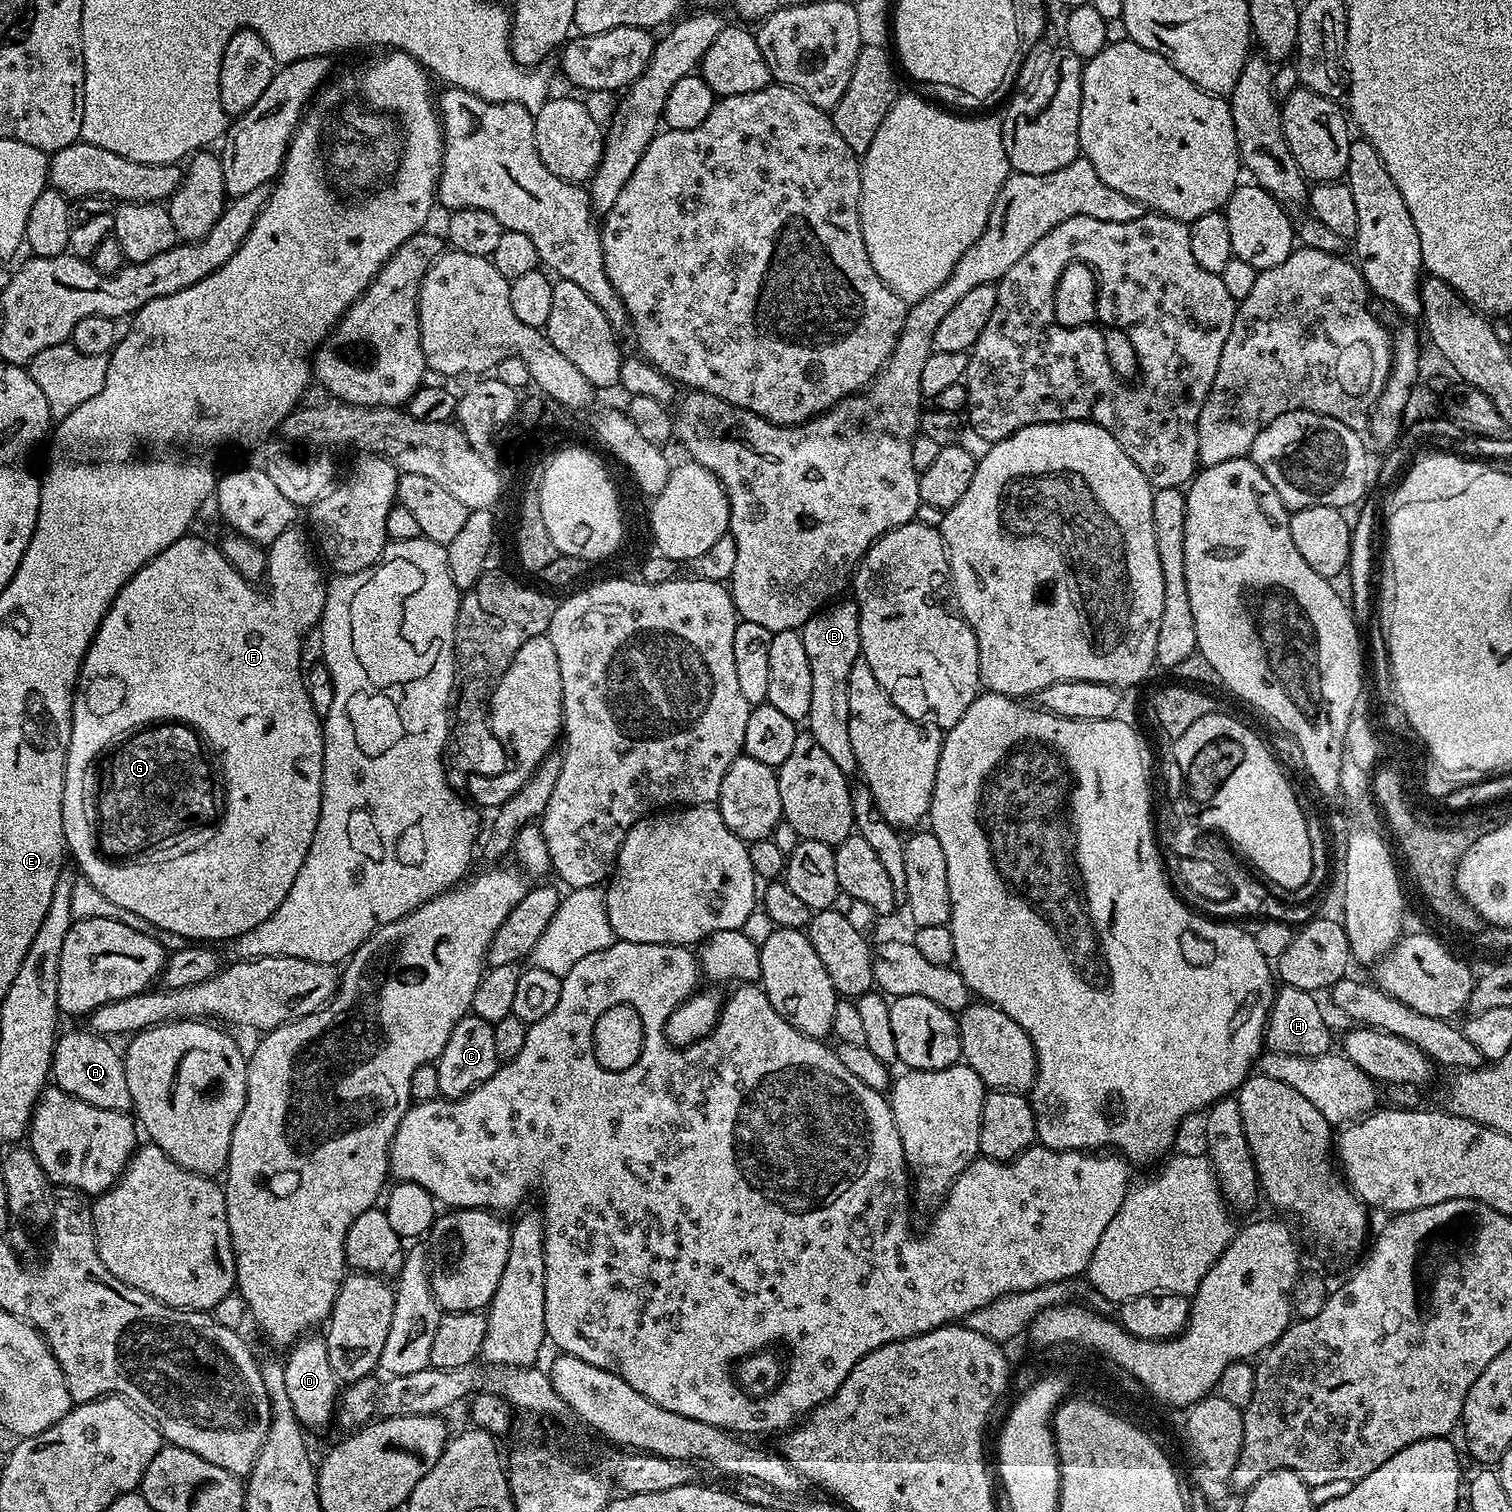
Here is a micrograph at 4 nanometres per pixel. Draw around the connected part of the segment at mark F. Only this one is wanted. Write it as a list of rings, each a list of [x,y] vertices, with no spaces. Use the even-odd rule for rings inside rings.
[[[293,526],[287,528],[267,549],[268,553],[268,571],[266,581],[268,580],[268,593],[259,592],[257,585],[253,581],[242,578],[230,562],[220,552],[215,543],[203,540],[200,536],[189,534],[184,536],[178,542],[166,546],[162,554],[158,554],[138,574],[134,574],[118,590],[114,602],[106,610],[90,646],[86,650],[84,665],[80,668],[80,680],[82,687],[72,697],[72,725],[70,726],[70,746],[66,750],[66,764],[72,764],[74,756],[80,758],[80,764],[90,764],[92,756],[100,747],[109,741],[114,742],[122,730],[130,726],[139,724],[144,720],[153,720],[156,716],[185,716],[192,720],[192,724],[200,724],[212,740],[216,740],[216,748],[224,752],[222,758],[223,768],[227,768],[230,779],[230,809],[226,814],[226,819],[210,835],[210,843],[193,856],[180,856],[180,860],[172,860],[172,864],[150,864],[149,868],[139,868],[130,866],[128,868],[112,868],[112,864],[104,864],[100,856],[96,856],[96,846],[91,841],[93,830],[90,830],[82,822],[82,832],[84,832],[84,842],[88,846],[88,856],[82,856],[82,862],[77,862],[75,867],[79,875],[91,882],[98,888],[99,893],[105,898],[110,898],[117,906],[130,910],[130,914],[137,921],[145,920],[148,924],[153,924],[156,928],[161,928],[164,932],[173,932],[176,936],[185,936],[188,942],[227,942],[233,940],[236,936],[246,934],[254,930],[290,894],[290,886],[294,886],[294,878],[298,870],[302,870],[306,854],[310,850],[310,842],[314,838],[314,830],[318,826],[318,814],[320,813],[320,795],[322,794],[322,774],[324,773],[324,725],[321,716],[316,713],[314,706],[310,706],[310,694],[304,685],[305,669],[300,668],[300,647],[304,644],[304,635],[308,631],[315,629],[320,622],[320,615],[326,606],[326,594],[328,586],[326,583],[325,569],[314,551],[313,541],[309,533],[303,527]]]

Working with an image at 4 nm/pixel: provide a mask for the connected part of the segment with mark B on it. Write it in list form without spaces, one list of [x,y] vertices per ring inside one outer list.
[[[855,601],[833,603],[823,607],[810,617],[800,629],[806,658],[810,661],[811,696],[806,730],[818,746],[826,751],[844,776],[852,778],[859,768],[850,743],[850,704],[847,697],[847,683],[850,668],[860,658],[861,634],[860,615]]]

